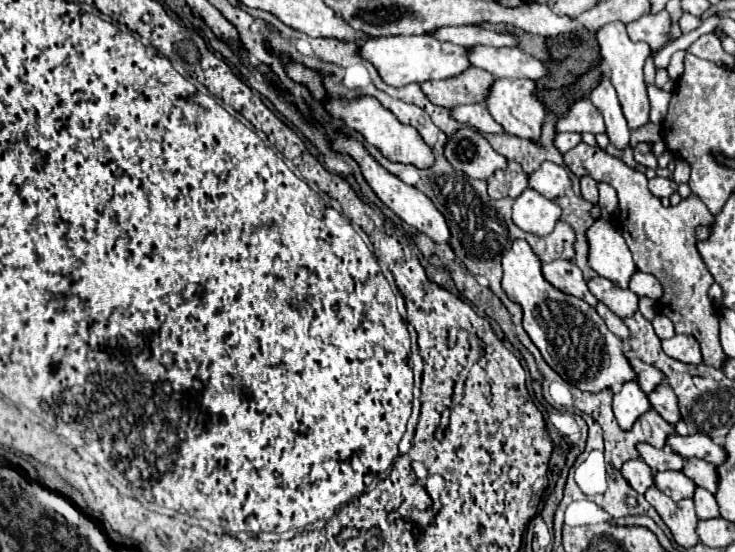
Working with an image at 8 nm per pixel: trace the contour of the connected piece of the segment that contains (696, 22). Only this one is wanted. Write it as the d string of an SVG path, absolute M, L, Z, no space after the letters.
M684 12L679 20L679 26L683 34L689 33L698 28L702 24L700 17L694 16L690 13Z

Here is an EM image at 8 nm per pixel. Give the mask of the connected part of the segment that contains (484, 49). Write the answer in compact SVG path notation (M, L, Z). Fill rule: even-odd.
M478 44L476 48L468 48L470 64L490 72L496 78L530 78L538 80L546 74L546 66L524 54L518 48L492 48Z

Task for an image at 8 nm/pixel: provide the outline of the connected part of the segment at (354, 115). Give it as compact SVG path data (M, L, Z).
M360 96L350 102L340 102L340 100L330 100L326 102L326 110L330 112L332 118L342 118L350 130L360 132L368 144L380 148L380 152L394 162L404 162L404 164L414 164L418 168L428 168L434 162L432 150L426 146L426 142L420 138L416 128L400 124L392 112L388 112L376 98L372 96Z

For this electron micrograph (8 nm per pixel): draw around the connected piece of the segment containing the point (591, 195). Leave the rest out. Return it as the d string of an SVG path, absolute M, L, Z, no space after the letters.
M584 176L580 180L580 188L582 188L582 198L588 200L588 202L598 202L598 184L590 178L590 176Z

